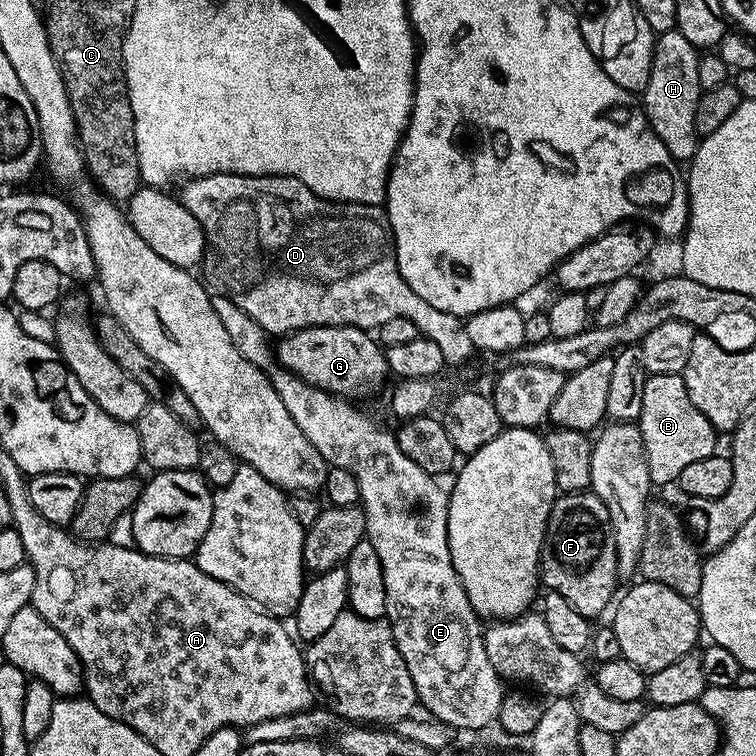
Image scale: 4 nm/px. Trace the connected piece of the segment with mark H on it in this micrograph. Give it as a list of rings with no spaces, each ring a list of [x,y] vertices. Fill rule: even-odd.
[[[673,30],[659,33],[652,55],[650,82],[642,93],[642,107],[648,126],[654,130],[654,134],[658,134],[662,146],[666,146],[666,150],[670,150],[678,162],[691,161],[698,143],[694,114],[698,110],[702,91],[698,82],[700,57],[701,53],[693,44],[686,42],[680,32]]]

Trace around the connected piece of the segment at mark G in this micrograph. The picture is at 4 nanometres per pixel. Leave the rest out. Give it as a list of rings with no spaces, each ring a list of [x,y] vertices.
[[[318,326],[317,328],[303,328],[297,332],[289,332],[275,345],[274,356],[277,361],[283,366],[287,372],[292,372],[298,378],[302,378],[302,382],[306,382],[315,388],[321,388],[324,392],[331,392],[333,396],[341,398],[356,398],[352,396],[372,396],[384,384],[384,379],[389,379],[390,373],[388,370],[388,358],[383,347],[379,348],[374,341],[371,340],[369,333],[362,328],[351,328],[350,326]]]

